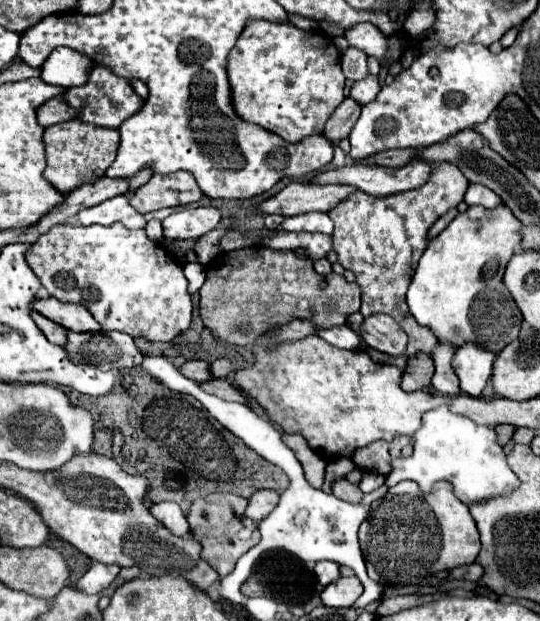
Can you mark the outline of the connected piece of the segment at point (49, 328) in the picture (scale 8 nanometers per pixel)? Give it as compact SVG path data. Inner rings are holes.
M32 312L30 316L32 316L32 320L38 324L38 328L46 334L46 338L48 338L50 342L54 342L54 344L58 344L58 346L66 346L66 328L62 328L60 324L50 322L48 318L44 318L44 316L38 314L38 312Z

